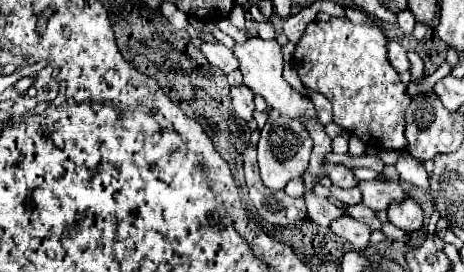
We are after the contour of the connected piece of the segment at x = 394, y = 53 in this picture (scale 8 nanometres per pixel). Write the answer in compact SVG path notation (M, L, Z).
M390 41L388 45L388 57L390 57L390 63L394 65L394 69L398 73L406 73L410 71L410 61L408 61L408 55L406 55L406 49L398 43L398 41Z

